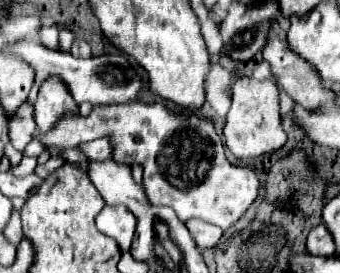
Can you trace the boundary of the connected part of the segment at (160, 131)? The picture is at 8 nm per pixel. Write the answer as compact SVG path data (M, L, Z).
M113 104L93 108L87 118L67 114L51 132L37 132L35 138L53 148L77 148L83 142L109 138L115 162L127 166L139 164L143 168L147 200L153 206L173 208L181 222L187 218L201 218L227 230L257 198L257 174L227 162L223 142L213 124L205 118L167 110L163 104Z

